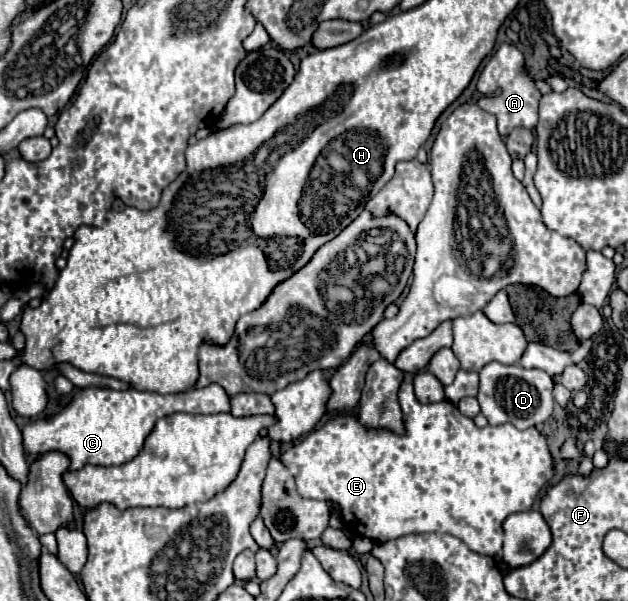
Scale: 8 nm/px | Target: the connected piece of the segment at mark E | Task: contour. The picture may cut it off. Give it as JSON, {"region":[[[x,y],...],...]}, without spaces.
{"region":[[[408,382],[400,386],[400,406],[406,436],[396,436],[388,430],[366,430],[354,416],[338,414],[286,450],[280,460],[292,472],[298,492],[304,498],[340,504],[344,524],[374,542],[408,534],[442,532],[458,536],[472,552],[486,556],[500,552],[504,540],[502,520],[508,514],[528,510],[538,490],[554,474],[546,438],[536,428],[516,430],[510,424],[478,428],[472,418],[462,416],[448,400],[436,404],[418,402]]]}

